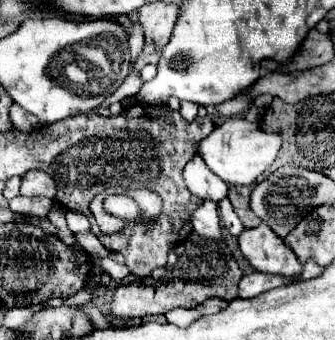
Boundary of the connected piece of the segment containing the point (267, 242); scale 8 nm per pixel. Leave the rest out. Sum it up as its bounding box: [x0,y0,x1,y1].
[237,223,303,275]

